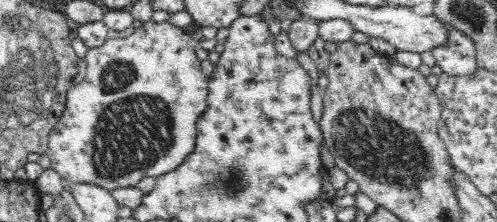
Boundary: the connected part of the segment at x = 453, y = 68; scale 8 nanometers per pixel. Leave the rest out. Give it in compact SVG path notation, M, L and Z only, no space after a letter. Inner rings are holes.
M443 23L449 30L449 43L445 47L433 49L432 54L437 65L447 75L453 77L473 77L477 73L476 49L473 42L466 35L455 31L454 27Z

